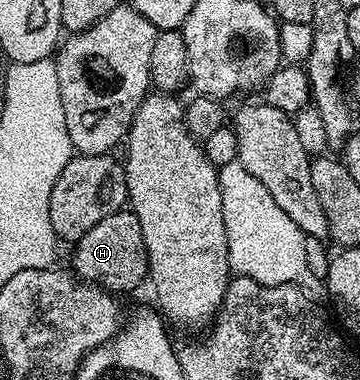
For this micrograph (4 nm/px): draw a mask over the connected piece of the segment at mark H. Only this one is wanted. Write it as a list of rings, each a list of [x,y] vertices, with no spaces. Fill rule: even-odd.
[[[123,208],[104,216],[100,224],[88,228],[84,236],[73,243],[73,273],[84,282],[97,284],[115,296],[123,296],[147,281],[150,273],[148,252],[144,248],[144,232],[140,232],[140,220],[129,208]]]

